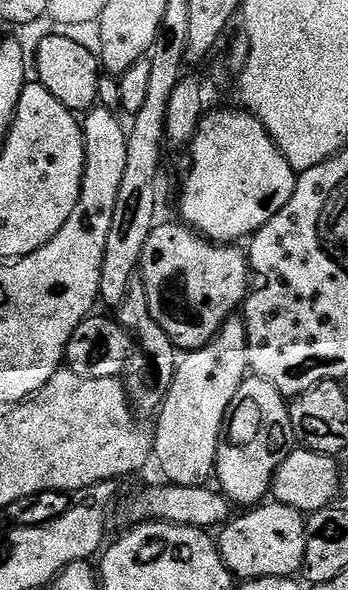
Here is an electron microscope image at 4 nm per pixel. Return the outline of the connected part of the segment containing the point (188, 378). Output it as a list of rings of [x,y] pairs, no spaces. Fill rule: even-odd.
[[[240,318],[227,320],[209,344],[187,353],[177,363],[173,384],[158,409],[158,415],[155,417],[157,418],[156,428],[154,427],[154,460],[155,463],[160,463],[160,468],[164,471],[163,479],[167,483],[203,488],[213,479],[220,431],[224,425],[228,407],[230,402],[234,402],[234,394],[238,394],[249,372],[248,331],[243,319]]]

